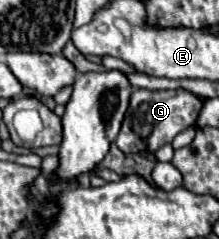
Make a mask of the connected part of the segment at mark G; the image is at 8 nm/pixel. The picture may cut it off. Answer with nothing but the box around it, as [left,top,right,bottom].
[115,89,203,153]

